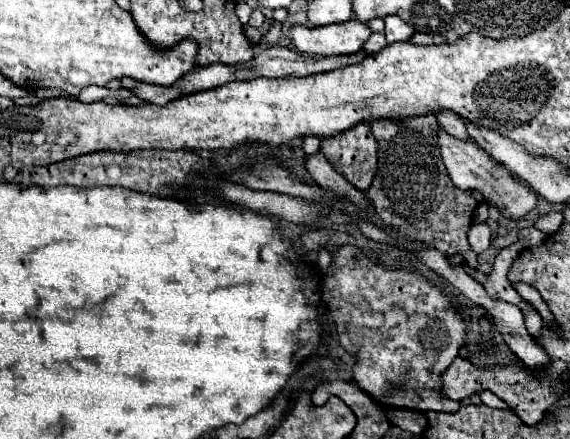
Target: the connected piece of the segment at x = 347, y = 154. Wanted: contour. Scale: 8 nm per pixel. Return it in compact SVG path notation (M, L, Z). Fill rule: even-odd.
M358 123L348 131L320 139L320 151L334 169L356 189L366 191L376 175L378 143L372 137L370 123Z

